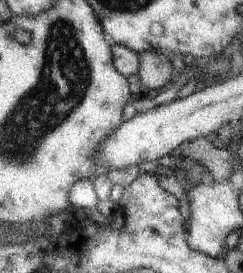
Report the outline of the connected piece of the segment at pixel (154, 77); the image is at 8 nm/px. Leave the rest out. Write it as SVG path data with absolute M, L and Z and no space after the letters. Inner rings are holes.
M141 52L137 74L145 92L162 94L163 87L169 84L173 76L173 65L161 52Z

